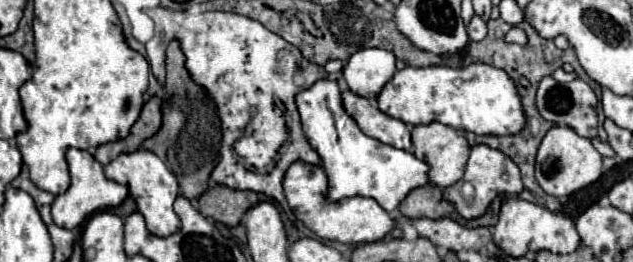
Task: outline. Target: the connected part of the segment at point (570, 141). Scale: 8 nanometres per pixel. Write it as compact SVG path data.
M555 126L545 134L545 138L539 146L539 152L537 152L535 178L547 194L557 196L557 198L569 196L589 184L593 184L595 180L599 180L601 174L603 174L603 158L591 144L591 140L579 136L569 126Z

